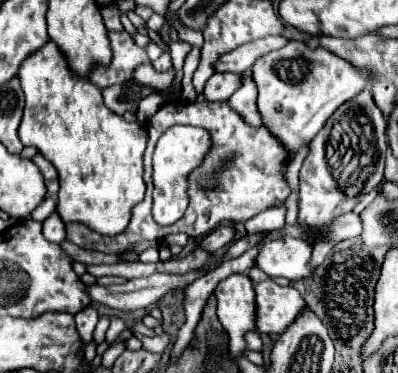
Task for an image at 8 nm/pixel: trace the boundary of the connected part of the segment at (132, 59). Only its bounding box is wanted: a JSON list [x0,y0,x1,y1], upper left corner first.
[89,32,149,88]

